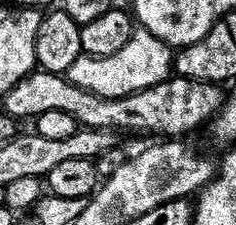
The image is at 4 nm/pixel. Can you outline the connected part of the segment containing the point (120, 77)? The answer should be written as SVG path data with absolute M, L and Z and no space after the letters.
M137 28L134 29L131 40L127 40L127 44L123 44L123 48L119 48L119 52L114 52L112 56L81 53L75 64L71 64L67 77L71 84L101 98L122 98L143 88L151 88L170 77L173 56L174 51L167 43L157 39L151 32Z

